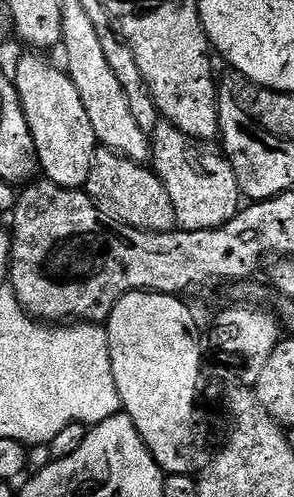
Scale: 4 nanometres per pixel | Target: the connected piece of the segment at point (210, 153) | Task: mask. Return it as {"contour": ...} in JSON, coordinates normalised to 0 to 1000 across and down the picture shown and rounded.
{"contour":[[[558,241],[517,260],[507,282],[514,336],[575,386],[605,459],[636,465],[731,463],[813,429],[827,394],[803,352],[789,332],[728,290],[663,284],[588,256],[578,243]]]}

